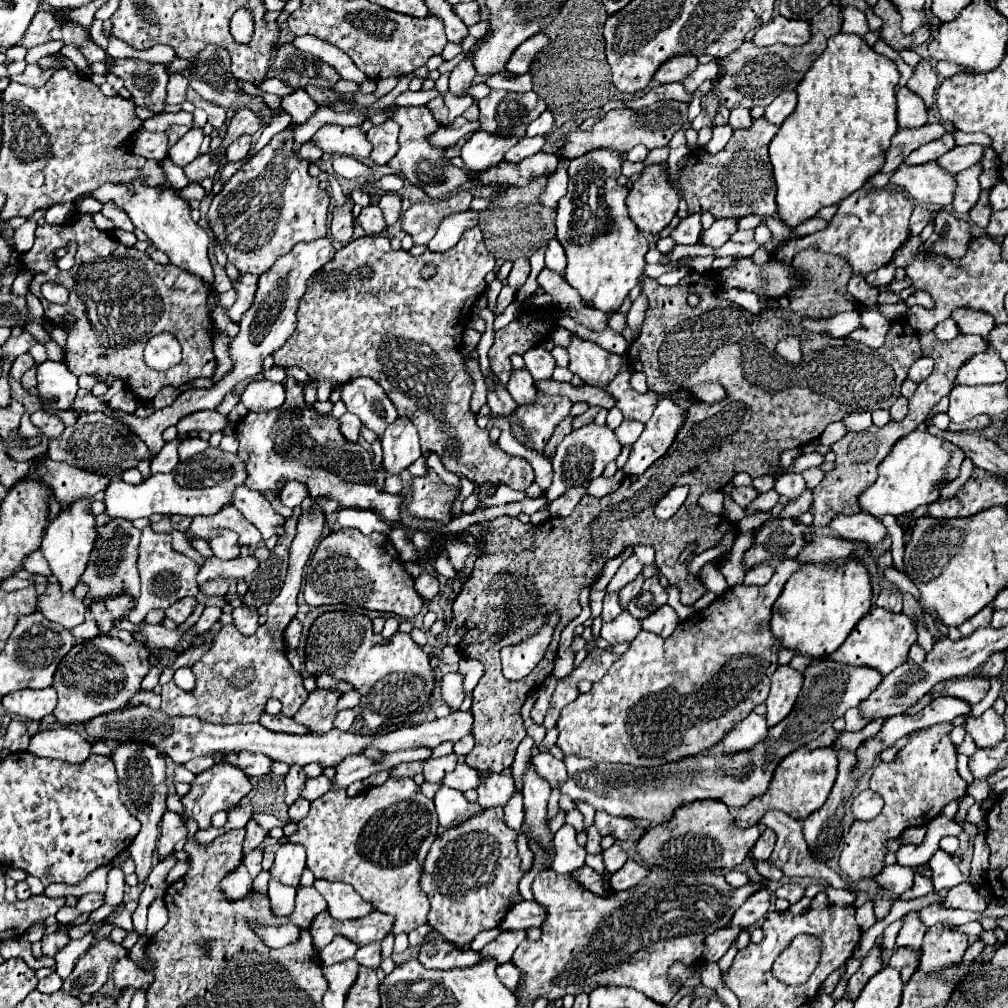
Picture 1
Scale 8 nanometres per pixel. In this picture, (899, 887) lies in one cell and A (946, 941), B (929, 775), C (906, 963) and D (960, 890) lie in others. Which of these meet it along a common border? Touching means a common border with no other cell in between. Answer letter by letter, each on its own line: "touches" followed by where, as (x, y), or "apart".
A: apart
B: touches (879, 872)
C: apart
D: apart

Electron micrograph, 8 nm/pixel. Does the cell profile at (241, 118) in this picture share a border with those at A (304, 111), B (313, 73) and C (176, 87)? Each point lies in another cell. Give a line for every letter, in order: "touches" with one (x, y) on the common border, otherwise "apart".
A: apart
B: apart
C: apart

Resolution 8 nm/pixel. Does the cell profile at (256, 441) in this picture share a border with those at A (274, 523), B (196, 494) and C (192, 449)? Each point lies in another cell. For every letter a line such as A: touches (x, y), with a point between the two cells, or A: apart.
A: touches (253, 489)
B: touches (243, 466)
C: apart

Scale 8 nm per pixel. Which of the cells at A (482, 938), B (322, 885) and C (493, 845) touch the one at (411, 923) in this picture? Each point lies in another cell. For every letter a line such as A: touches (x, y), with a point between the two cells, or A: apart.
A: apart
B: touches (351, 886)
C: touches (420, 878)

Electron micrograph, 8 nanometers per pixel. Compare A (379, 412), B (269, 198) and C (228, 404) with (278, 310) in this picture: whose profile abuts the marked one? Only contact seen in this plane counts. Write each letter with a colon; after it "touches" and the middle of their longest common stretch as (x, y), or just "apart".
A: apart
B: touches (289, 251)
C: touches (223, 399)

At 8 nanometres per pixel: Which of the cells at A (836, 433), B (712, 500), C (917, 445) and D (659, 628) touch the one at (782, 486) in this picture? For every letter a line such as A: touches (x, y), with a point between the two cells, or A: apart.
A: apart
B: apart
C: apart
D: apart

